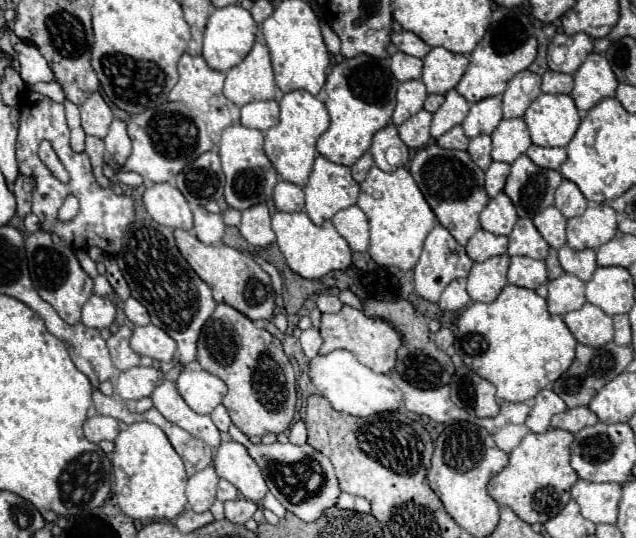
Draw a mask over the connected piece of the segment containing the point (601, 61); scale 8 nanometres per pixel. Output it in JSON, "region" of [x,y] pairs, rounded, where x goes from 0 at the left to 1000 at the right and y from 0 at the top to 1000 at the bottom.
{"region":[[[929,97],[914,126],[904,134],[901,186],[914,208],[929,204],[939,190],[967,178],[967,164],[973,160],[967,138],[961,134],[961,119],[948,100]]]}

